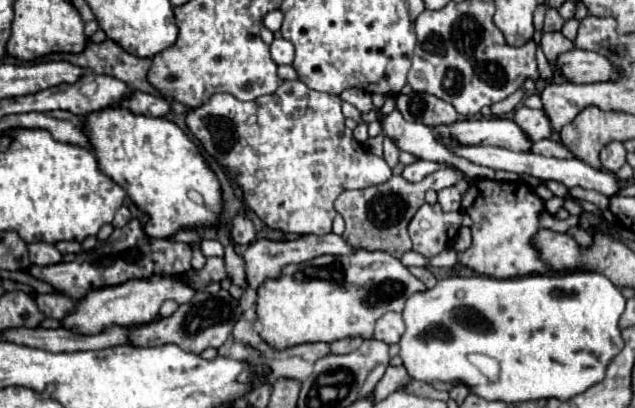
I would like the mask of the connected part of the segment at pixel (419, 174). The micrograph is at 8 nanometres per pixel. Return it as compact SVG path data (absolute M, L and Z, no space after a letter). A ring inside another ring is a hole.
M417 159L415 163L405 165L405 169L403 169L403 173L401 173L401 175L403 175L405 179L409 179L411 183L415 183L415 181L421 181L423 177L431 175L433 171L439 171L439 169L455 169L455 171L457 171L457 167L455 167L455 165L451 165L451 163L437 163L437 161Z

